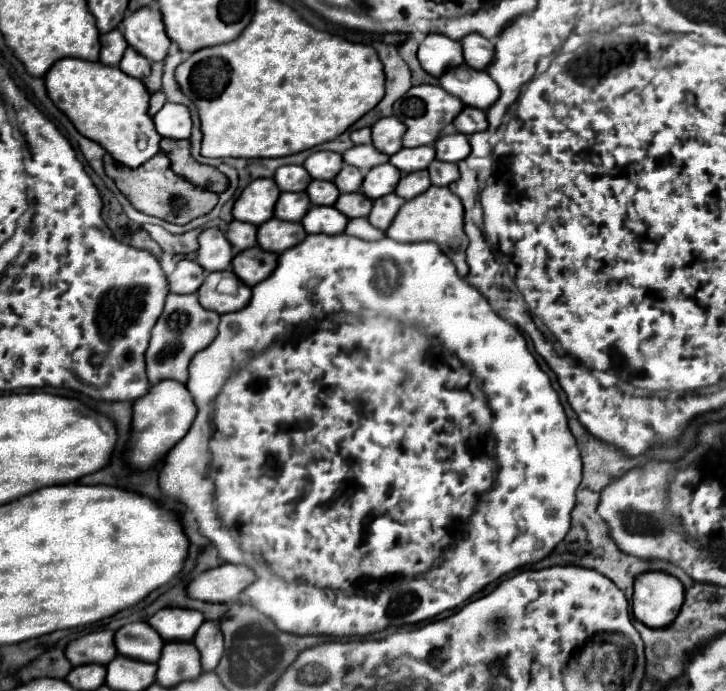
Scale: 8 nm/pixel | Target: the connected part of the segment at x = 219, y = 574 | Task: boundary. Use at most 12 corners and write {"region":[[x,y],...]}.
{"region":[[243,564],[201,572],[187,594],[205,602],[233,602],[255,582]]}

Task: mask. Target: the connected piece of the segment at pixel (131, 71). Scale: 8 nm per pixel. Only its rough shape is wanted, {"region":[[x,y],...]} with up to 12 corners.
{"region":[[127,48],[119,68],[137,80],[151,74],[145,56]]}

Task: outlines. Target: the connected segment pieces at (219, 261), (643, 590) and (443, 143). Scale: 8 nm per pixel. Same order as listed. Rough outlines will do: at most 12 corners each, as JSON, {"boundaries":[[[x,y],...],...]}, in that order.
{"boundaries":[[[219,228],[199,236],[205,272],[229,270],[233,246]],[[663,572],[637,578],[633,616],[649,628],[673,624],[681,582]],[[461,134],[435,142],[437,160],[461,162],[469,156],[469,140]]]}

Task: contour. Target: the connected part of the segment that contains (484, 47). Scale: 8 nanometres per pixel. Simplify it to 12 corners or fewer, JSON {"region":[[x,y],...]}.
{"region":[[477,34],[465,36],[465,64],[485,70],[495,56],[495,44]]}

